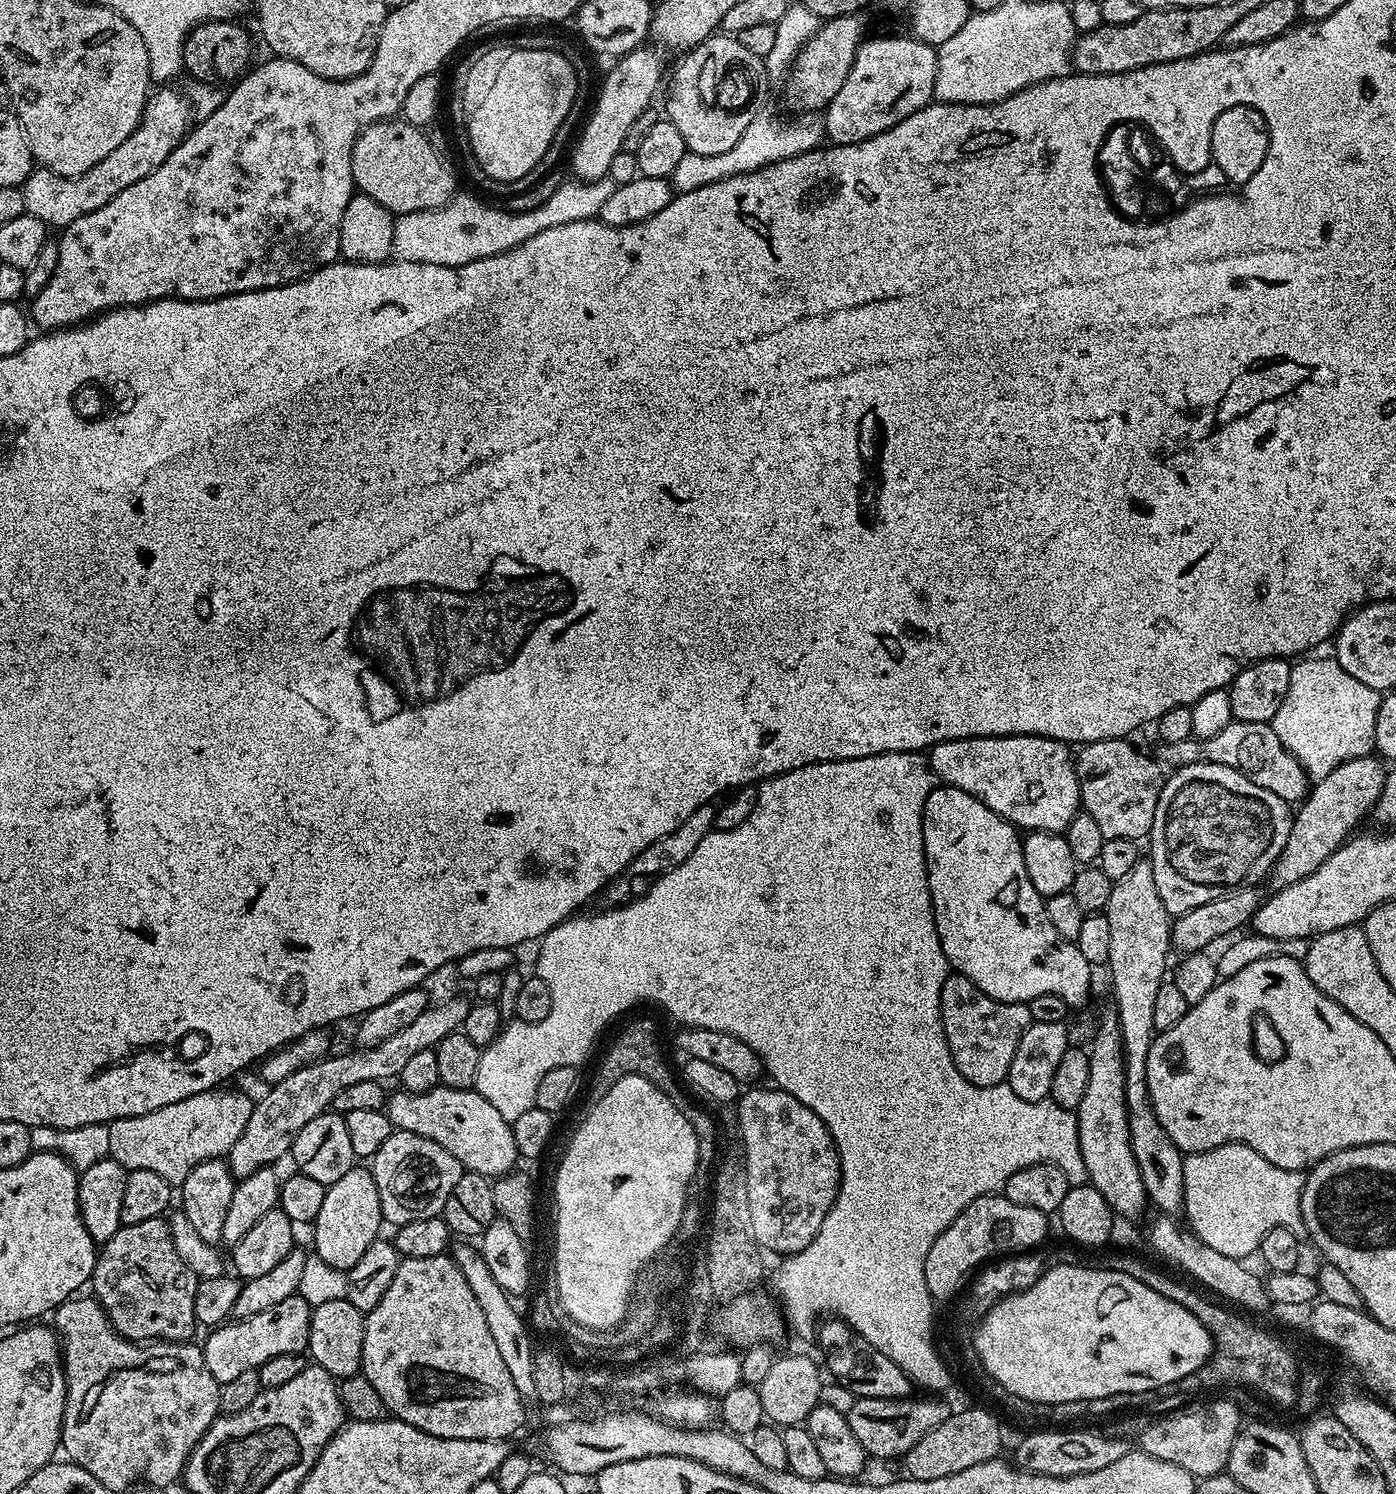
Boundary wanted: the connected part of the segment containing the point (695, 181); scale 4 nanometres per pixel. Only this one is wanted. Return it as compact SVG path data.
M764 110L754 118L754 122L750 122L750 126L746 126L746 134L742 134L742 138L738 138L738 142L734 142L734 146L730 146L730 150L725 150L723 154L685 152L682 162L678 162L670 177L675 191L681 193L698 190L727 176L741 176L821 147L825 139L823 123L812 114L793 116L796 116L793 120L783 120L782 117L771 116L768 110Z

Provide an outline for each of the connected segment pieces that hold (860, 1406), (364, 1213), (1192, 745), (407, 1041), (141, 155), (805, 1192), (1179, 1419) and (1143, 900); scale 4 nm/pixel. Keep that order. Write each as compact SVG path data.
M856 1398L852 1405L846 1408L846 1415L850 1422L850 1430L858 1442L862 1442L864 1451L869 1457L880 1460L892 1460L903 1458L934 1426L942 1426L950 1415L950 1407L940 1398L928 1398L932 1400L916 1400L917 1398L901 1398L899 1400L887 1400L886 1398Z
M354 1166L350 1170L346 1170L346 1174L342 1174L342 1178L338 1178L338 1182L327 1185L326 1198L322 1198L322 1210L314 1225L314 1231L316 1231L315 1255L320 1256L322 1262L329 1263L330 1266L336 1267L338 1271L344 1273L348 1273L354 1266L354 1262L358 1262L358 1258L362 1258L362 1253L370 1246L370 1242L378 1239L381 1235L380 1228L382 1229L384 1224L382 1206L378 1198L378 1186L374 1184L371 1171L367 1167L360 1167Z
M1232 719L1228 726L1223 727L1212 738L1161 743L1159 747L1158 759L1161 765L1172 770L1203 761L1206 764L1230 766L1238 770L1246 778L1250 778L1254 786L1262 786L1262 790L1270 790L1270 794L1278 794L1278 798L1285 800L1289 806L1303 801L1308 795L1310 781L1304 773L1304 768L1298 762L1298 758L1294 758L1294 754L1290 754L1290 750L1286 750L1286 746L1278 742L1278 734L1274 734L1271 723L1242 722Z
M452 998L440 1004L430 1004L418 1018L416 1022L412 1022L408 1027L403 1028L400 1032L394 1034L391 1038L387 1038L384 1042L374 1047L354 1048L352 1052L346 1052L338 1056L331 1055L323 1060L317 1060L306 1067L302 1067L284 1078L282 1082L271 1085L268 1091L260 1100L255 1103L252 1115L242 1132L238 1141L232 1146L229 1153L226 1155L226 1163L231 1170L235 1179L241 1180L249 1177L256 1169L271 1167L276 1160L284 1157L291 1151L294 1138L298 1136L300 1130L312 1118L316 1118L318 1114L327 1111L337 1097L339 1091L344 1090L347 1086L352 1086L355 1083L366 1081L388 1082L388 1079L397 1079L402 1069L409 1063L409 1059L416 1055L417 1052L422 1052L431 1049L439 1044L442 1038L449 1036L452 1032L457 1031L462 1025L468 1013L470 1004L469 1001L464 1001L460 998Z
M160 86L149 95L144 107L144 117L140 125L116 147L98 166L86 170L81 176L59 176L49 168L37 167L28 176L28 181L22 186L24 192L23 211L29 216L38 218L52 230L63 230L74 218L82 218L86 214L94 214L94 210L102 210L110 198L118 198L126 186L134 186L134 182L142 182L188 135L194 124L194 113L187 95L183 91L175 92L172 86Z
M760 1086L741 1091L734 1105L736 1124L740 1127L739 1143L743 1149L743 1174L746 1194L749 1195L751 1229L765 1253L777 1252L780 1256L792 1258L814 1242L814 1234L822 1230L822 1222L830 1206L834 1206L840 1193L840 1155L826 1122L822 1122L814 1110L802 1106L798 1098L781 1092L775 1086L756 1087Z
M1208 1400L1205 1404L1188 1404L1177 1412L1169 1411L1155 1417L1153 1424L1148 1424L1140 1432L1139 1451L1150 1454L1154 1458L1162 1458L1162 1462L1174 1462L1174 1466L1182 1466L1191 1476L1203 1478L1210 1474L1225 1471L1230 1458L1230 1450L1238 1438L1242 1427L1240 1408L1232 1400Z
M1141 858L1138 862L1134 862L1131 870L1121 880L1113 883L1112 889L1110 890L1110 902L1104 907L1102 914L1110 922L1110 958L1108 959L1106 968L1107 971L1112 971L1112 996L1116 999L1114 1010L1118 1014L1118 1022L1122 1030L1122 1050L1124 1051L1124 1069L1126 1070L1126 1114L1130 1122L1130 1146L1134 1149L1134 1159L1138 1164L1142 1185L1145 1186L1145 1194L1150 1201L1151 1207L1156 1207L1157 1209L1155 1211L1160 1214L1180 1214L1184 1211L1183 1166L1185 1153L1181 1152L1180 1147L1172 1141L1170 1134L1166 1134L1166 1130L1162 1130L1162 1122L1158 1122L1158 1114L1154 1114L1154 1102L1150 1102L1150 1086L1146 1086L1146 1058L1150 1058L1150 1046L1158 1035L1154 1026L1154 1001L1158 994L1158 986L1166 983L1166 973L1170 968L1170 960L1168 964L1168 948L1171 949L1173 947L1172 920L1168 915L1166 906L1162 906L1162 898L1158 898L1158 886L1154 886L1154 870L1152 869L1151 859Z

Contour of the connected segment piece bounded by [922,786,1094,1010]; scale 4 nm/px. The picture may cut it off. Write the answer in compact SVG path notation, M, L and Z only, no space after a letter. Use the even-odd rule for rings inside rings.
M938 786L928 795L922 810L922 842L936 929L949 965L995 1000L1027 1004L1041 994L1058 994L1069 1009L1082 1007L1092 988L1093 965L1082 958L1076 943L1062 938L1046 918L1045 897L1034 890L1034 882L1026 874L1021 833L966 790Z

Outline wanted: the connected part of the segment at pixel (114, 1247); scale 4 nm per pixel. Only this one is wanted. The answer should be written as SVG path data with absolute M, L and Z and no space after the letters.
M146 1218L146 1222L121 1226L114 1238L99 1245L90 1292L108 1313L118 1335L133 1342L188 1342L193 1339L192 1331L198 1328L194 1314L197 1283L190 1266L174 1250L167 1219Z

